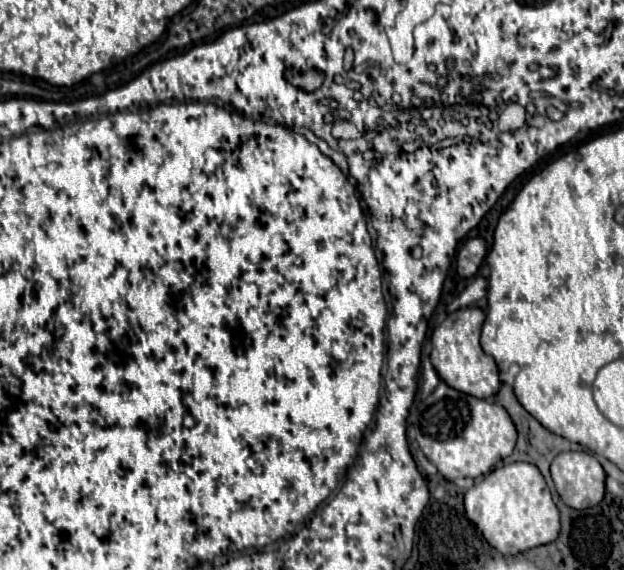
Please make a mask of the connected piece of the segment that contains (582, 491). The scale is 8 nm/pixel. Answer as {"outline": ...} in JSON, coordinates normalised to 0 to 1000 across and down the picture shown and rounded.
{"outline":[[[899,793],[883,811],[896,874],[921,891],[957,888],[970,870],[970,825],[947,793]]]}

